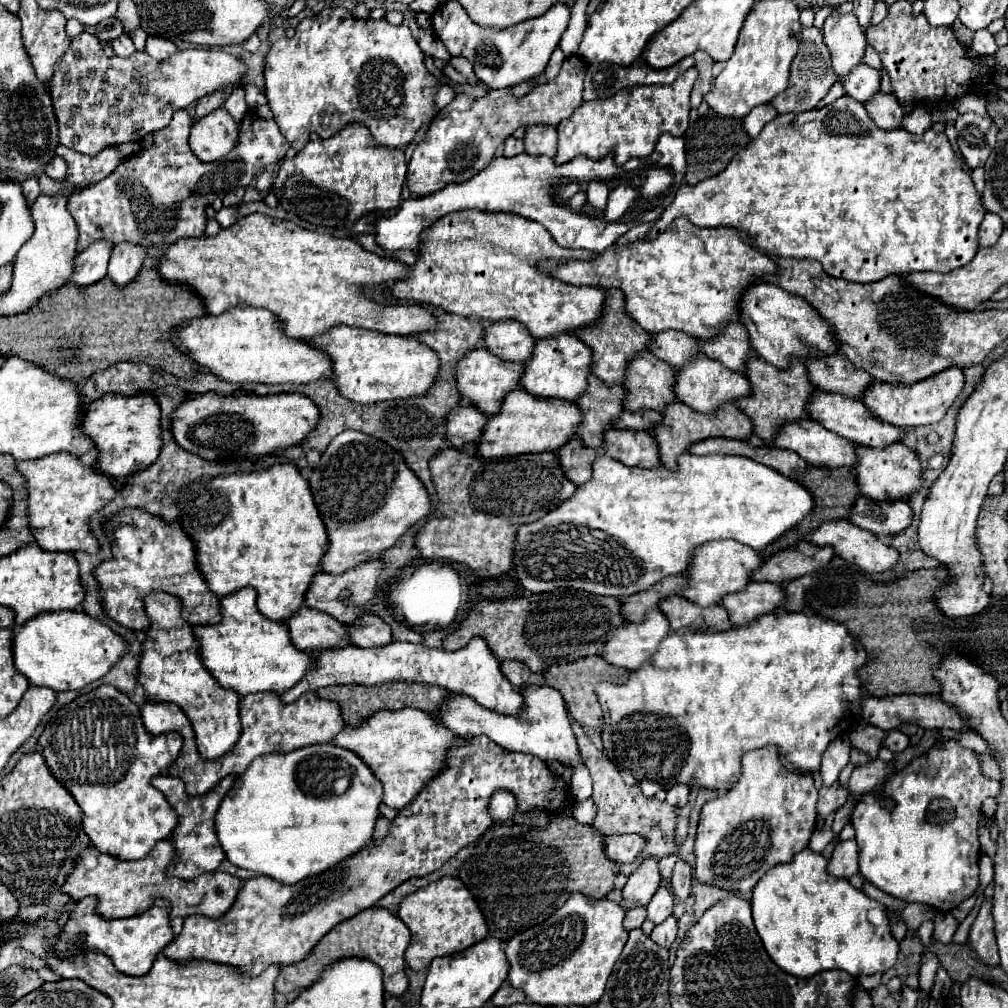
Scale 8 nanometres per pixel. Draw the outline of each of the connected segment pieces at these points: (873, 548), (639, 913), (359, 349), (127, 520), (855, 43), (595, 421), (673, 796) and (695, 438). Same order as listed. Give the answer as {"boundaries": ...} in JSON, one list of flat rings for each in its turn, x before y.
{"boundaries":[[[830,520,830,522,822,522,818,530,810,532,804,536,810,544,814,546,832,546,836,556,848,560,850,564,856,564,860,566,864,572,868,574,878,574,878,572,884,572,884,570,890,570,896,566,898,562,898,552,888,546,888,544,882,544,872,532,868,530,860,530,856,526,852,526,848,520]],[[636,906,634,910,628,910,628,912,626,912,626,918,624,918,624,928,626,928,626,930,640,928,644,920,646,920,646,908,644,908,644,906]],[[338,324,324,334,308,338,308,344,332,360,332,382,338,392,360,404,424,394,438,374,436,352,412,336,386,336]],[[126,508,116,514,116,528,112,540,112,558,94,570,96,582,102,590,102,606,108,618,130,630,146,630,148,618,144,614,144,592,168,592,182,600,182,618,188,624,216,624,220,620,220,600,212,594,198,572,196,550,178,522,166,522,140,508]],[[832,12,822,26,822,36,832,54,832,66,838,76,844,76,846,70,852,70,852,66,862,62,866,38,858,18,852,12]],[[594,374,588,376,586,392,576,400,576,406,582,410,582,422,576,428,576,438,580,438,586,448,598,448,602,444,602,432,612,426,610,418,624,410,622,398,622,386,608,386]],[[676,784,676,786,672,786,666,792,666,802,672,804,672,806,676,806,676,808,680,808,680,806,684,806,688,802,688,794,690,794,690,786]],[[672,402,664,412,662,412,662,422,656,424,652,428,652,436,658,444,660,450,660,462,662,466,676,470,676,458,694,442,700,442,704,438,712,438,712,436,722,436,722,438,736,438,736,440,746,440,748,436,752,436,752,422,746,414,742,414,738,410,736,404,724,404,720,406,716,412,712,414,700,414,696,410,692,410,690,406,682,404,682,402]]]}

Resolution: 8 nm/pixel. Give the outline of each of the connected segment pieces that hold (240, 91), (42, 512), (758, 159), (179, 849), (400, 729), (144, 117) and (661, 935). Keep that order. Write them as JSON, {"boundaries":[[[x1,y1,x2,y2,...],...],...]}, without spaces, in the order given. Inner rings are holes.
{"boundaries":[[[234,88,234,92,226,98,224,108,232,114,232,118,236,118,236,122,240,122,240,118,246,114,248,106,244,100,244,88]],[[92,448,82,456,68,452,50,454,38,460,16,462,16,470,24,476,28,486,28,524,36,544,46,552,98,552,98,540,88,530,88,518,100,506,110,502,118,488,112,486,112,478,94,470,98,450]],[[850,96,838,98,832,106,826,106,822,110,810,110,804,114,782,114,770,124,764,126,764,130,754,138,732,162,726,166,724,172,720,172,716,178,708,178,696,186,682,186,676,194,676,200,664,210,662,218,656,222,654,230,646,236,658,236,662,230,670,226,670,222,678,216,688,216,688,220,701,228,746,228,746,234,757,236,757,248,770,256,788,256,788,258,810,258,818,260,824,266,824,272,836,278,844,278,850,282,876,282,890,274,908,274,908,272,950,272,954,268,966,266,974,254,978,252,978,228,984,220,984,206,982,196,976,192,976,186,970,178,970,174,964,170,964,164,958,160,958,156,952,150,952,144,948,142,944,132,934,132,932,128,924,134,916,136,906,132,904,128,896,130,882,130,874,126,872,120,868,120,868,114,860,102,856,102]],[[166,774,154,776,152,778,152,786,156,790,160,790,168,798,168,804,178,814,178,826,172,832,174,856,172,856,172,860,168,864,166,874,190,880,190,878,196,878,200,874,214,872,220,866,220,862,224,860,224,850,218,844,216,830,214,830,214,814,216,814,222,798,224,798,222,790,210,790,204,796,188,796,186,790,184,790,184,782,180,778,166,776]],[[404,708,396,712,380,710,368,716,358,728,346,726,334,738,334,744,360,756,382,784,384,804,400,810,412,802,412,798,426,786,426,782,430,782,434,774,438,774,438,770,444,768,448,746,452,746,454,740,458,738,428,712]],[[82,32,72,38,70,48,56,62,54,76,48,82,60,144,80,154,96,156,104,148,138,142,166,128,174,110,186,108,226,84,238,86,244,70,246,66,240,58,206,48,178,50,166,60,154,60,146,52,134,52,128,58,106,56,98,36]],[[670,916,666,918,662,924,656,924,650,938,658,944,658,946,664,946,664,948,670,948,674,938,676,938,676,932,678,932,678,920,676,916]]]}

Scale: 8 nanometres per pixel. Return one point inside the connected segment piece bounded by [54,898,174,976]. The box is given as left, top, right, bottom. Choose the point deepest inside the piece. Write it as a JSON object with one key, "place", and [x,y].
{"place":[132,944]}

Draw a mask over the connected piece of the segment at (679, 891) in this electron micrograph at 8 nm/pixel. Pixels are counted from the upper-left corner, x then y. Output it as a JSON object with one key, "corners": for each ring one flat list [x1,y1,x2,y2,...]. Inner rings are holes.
{"corners":[[678,858,676,866,674,866,674,874,672,874,672,894,680,900,688,898,690,896,690,886,692,886,692,880,694,880,694,874,692,874,692,868]]}

